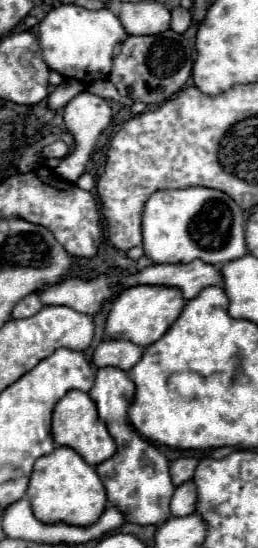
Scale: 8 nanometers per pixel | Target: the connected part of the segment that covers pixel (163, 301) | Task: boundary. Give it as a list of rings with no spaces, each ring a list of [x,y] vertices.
[[[139,284],[139,286],[125,288],[117,296],[117,300],[113,302],[113,308],[111,308],[109,316],[107,316],[105,332],[113,340],[131,340],[131,342],[135,342],[139,346],[151,346],[179,318],[179,312],[183,310],[185,302],[187,300],[183,298],[181,290],[173,288],[173,286]]]

